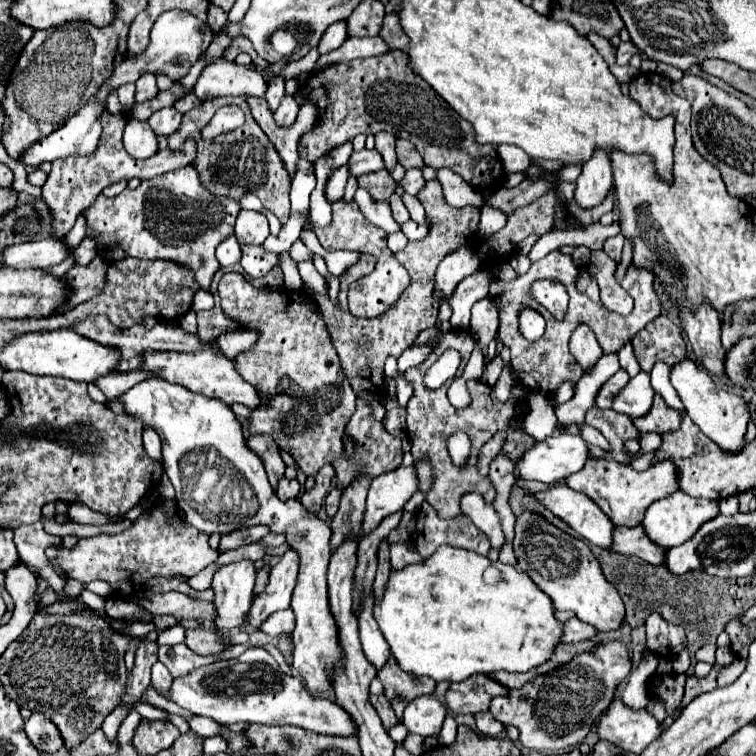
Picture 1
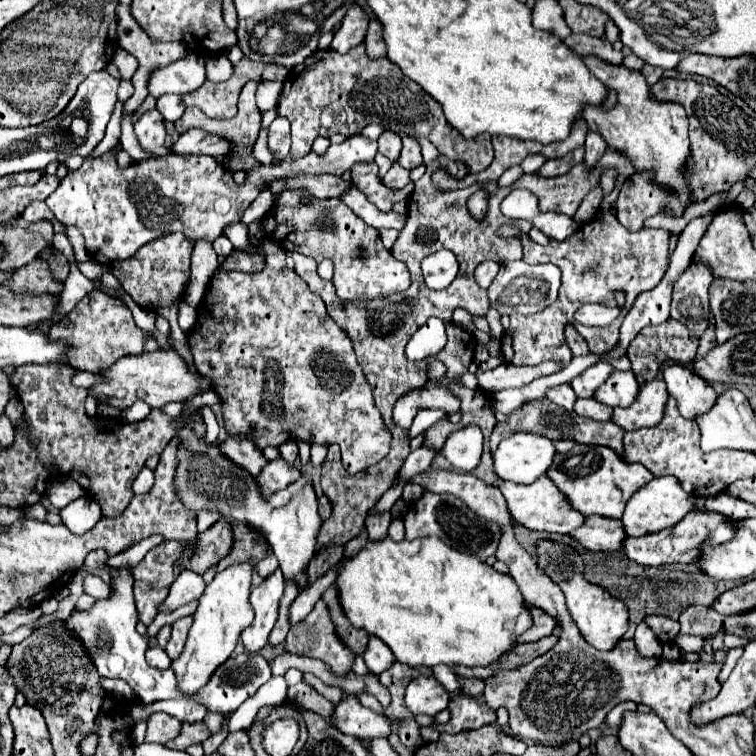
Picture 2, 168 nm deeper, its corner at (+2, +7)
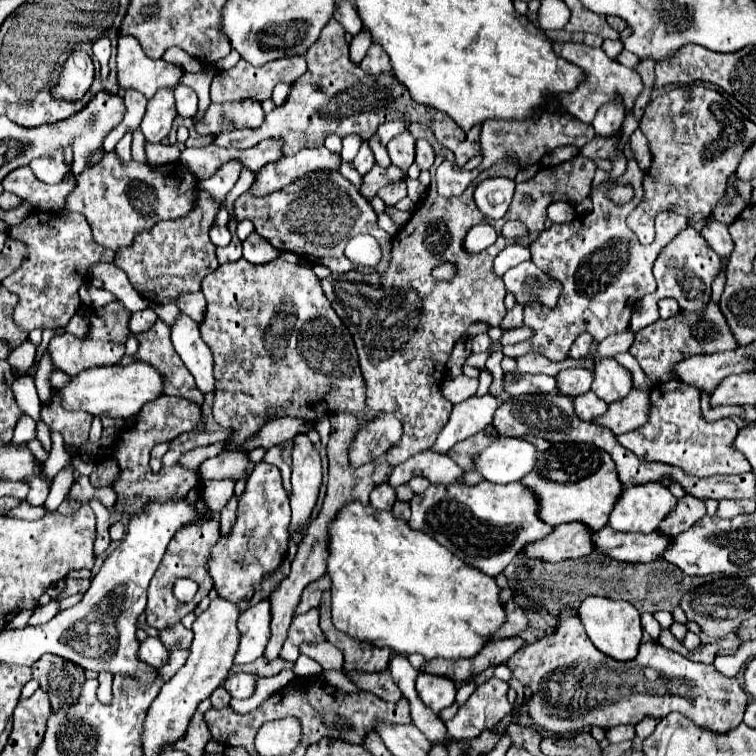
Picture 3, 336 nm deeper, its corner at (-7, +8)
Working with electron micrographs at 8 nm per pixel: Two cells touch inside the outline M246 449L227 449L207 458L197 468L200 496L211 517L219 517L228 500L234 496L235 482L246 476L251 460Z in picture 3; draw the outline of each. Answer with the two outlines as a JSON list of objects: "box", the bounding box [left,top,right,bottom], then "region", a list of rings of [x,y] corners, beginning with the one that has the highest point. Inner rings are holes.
[{"box":[197,449,251,480],"region":[[[227,449],[221,454],[207,458],[197,468],[200,480],[233,480],[246,476],[251,460],[246,449]]]},{"box":[200,480,234,517],"region":[[[200,480],[200,496],[203,497],[211,517],[219,517],[228,500],[234,496],[233,480]]]}]

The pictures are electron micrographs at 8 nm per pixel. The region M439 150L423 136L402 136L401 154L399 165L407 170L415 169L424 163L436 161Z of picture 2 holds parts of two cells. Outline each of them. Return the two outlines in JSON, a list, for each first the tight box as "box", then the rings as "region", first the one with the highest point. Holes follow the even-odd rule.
[{"box":[398,136,424,170],"region":[[[402,136],[402,148],[398,162],[407,170],[415,169],[424,163],[419,143],[414,136]]]},{"box":[414,136,439,165],"region":[[[414,136],[414,139],[419,143],[424,164],[429,165],[429,163],[436,161],[439,156],[439,150],[435,147],[435,145],[431,144],[431,141],[423,136]]]}]

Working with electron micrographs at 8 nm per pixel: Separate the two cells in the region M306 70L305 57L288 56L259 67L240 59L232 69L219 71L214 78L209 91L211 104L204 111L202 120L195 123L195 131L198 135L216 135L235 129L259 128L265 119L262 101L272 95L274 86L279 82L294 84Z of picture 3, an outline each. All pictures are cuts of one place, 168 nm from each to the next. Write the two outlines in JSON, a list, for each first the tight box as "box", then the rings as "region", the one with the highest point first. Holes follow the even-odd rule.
[{"box":[209,56,307,103],"region":[[[288,56],[278,60],[270,61],[264,66],[253,66],[247,60],[240,59],[232,69],[219,71],[219,74],[211,83],[209,96],[211,103],[230,103],[246,99],[255,99],[265,101],[272,95],[274,86],[279,82],[285,84],[294,84],[307,70],[305,57]]]},{"box":[194,99,265,135],"region":[[[246,99],[224,104],[211,103],[200,122],[194,125],[198,135],[216,135],[235,129],[259,128],[265,119],[262,101]]]}]

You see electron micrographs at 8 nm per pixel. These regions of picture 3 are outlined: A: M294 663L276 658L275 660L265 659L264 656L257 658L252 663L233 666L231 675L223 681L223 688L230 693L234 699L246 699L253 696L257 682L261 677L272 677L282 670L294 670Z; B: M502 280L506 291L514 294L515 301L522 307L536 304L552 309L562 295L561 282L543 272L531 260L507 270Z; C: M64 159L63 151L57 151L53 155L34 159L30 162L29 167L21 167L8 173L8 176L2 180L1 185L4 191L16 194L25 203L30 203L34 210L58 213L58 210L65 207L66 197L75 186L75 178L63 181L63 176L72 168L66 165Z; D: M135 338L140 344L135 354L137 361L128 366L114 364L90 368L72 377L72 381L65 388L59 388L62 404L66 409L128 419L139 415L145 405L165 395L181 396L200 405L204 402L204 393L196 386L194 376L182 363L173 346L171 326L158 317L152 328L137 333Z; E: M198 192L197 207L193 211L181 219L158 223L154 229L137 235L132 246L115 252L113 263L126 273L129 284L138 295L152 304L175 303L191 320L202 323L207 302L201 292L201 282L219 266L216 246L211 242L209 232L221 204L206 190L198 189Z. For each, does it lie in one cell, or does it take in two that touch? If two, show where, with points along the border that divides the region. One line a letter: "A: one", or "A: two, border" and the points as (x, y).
A: two, border (231, 674), (254, 672), (260, 677)
B: one
C: two, border (29, 166), (31, 171), (44, 182), (62, 181)
D: two, border (137, 361), (141, 359), (151, 363), (164, 376), (164, 391), (162, 393), (164, 395)
E: two, border (200, 291), (184, 293), (175, 303)

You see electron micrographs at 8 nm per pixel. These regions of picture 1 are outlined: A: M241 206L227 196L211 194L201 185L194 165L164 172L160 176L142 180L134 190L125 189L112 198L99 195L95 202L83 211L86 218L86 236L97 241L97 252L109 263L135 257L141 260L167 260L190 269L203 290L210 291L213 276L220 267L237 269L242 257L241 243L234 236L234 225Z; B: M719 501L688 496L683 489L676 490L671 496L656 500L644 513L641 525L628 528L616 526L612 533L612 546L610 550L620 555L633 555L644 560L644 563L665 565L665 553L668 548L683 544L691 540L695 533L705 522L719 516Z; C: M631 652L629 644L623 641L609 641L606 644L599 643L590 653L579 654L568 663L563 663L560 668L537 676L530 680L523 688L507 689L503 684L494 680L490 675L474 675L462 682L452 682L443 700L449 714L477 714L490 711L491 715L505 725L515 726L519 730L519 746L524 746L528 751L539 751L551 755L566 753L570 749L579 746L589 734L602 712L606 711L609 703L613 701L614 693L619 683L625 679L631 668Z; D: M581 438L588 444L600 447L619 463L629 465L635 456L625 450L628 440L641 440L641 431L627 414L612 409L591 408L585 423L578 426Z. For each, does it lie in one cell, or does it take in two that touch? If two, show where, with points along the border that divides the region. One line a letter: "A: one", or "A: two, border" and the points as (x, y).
A: two, border (233, 235), (229, 235), (215, 249), (216, 260), (220, 266)
B: two, border (641, 525), (643, 531), (653, 542), (667, 549)
C: two, border (510, 690), (504, 696), (497, 695), (490, 702), (489, 710)
D: two, border (585, 423), (594, 427), (606, 439), (610, 447), (609, 455)

